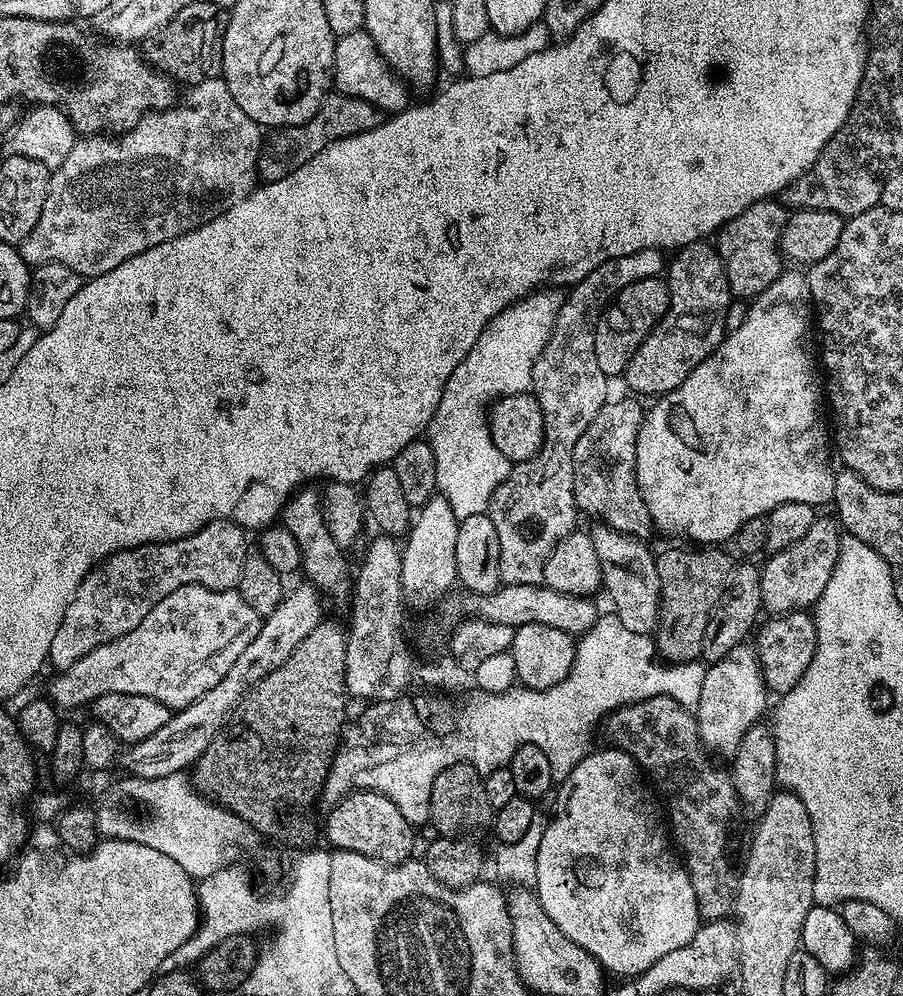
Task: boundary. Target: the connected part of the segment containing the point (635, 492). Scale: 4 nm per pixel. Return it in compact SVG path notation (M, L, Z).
M609 399L598 410L594 422L586 426L582 438L578 438L572 455L574 498L577 509L583 515L585 512L593 516L601 525L637 538L648 538L654 532L652 519L636 484L636 435L644 421L645 409L636 400Z

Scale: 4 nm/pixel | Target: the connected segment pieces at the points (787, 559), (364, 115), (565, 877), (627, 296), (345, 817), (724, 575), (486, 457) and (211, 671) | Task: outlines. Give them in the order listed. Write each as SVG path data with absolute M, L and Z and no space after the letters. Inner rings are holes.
M818 518L798 542L786 546L786 550L771 553L760 568L763 611L768 614L787 614L811 609L818 602L838 558L842 529L835 519Z
M333 91L324 99L318 114L314 114L314 118L310 118L305 124L298 126L277 128L269 135L272 136L269 140L267 137L263 141L258 165L259 179L267 182L286 178L286 174L298 170L298 166L310 162L310 158L314 158L314 154L318 154L326 146L330 146L330 142L374 130L378 125L383 124L385 119L385 113L370 106L370 102L362 102L362 98L343 96L342 93Z
M604 746L601 752L596 751L589 751L587 756L580 759L578 766L574 766L574 770L570 770L568 777L559 781L558 791L555 793L555 796L557 795L556 813L551 813L546 826L546 834L542 834L542 846L538 846L538 874L534 891L540 900L542 910L546 910L546 914L554 922L554 926L558 926L558 930L562 930L562 934L566 934L566 938L570 938L570 942L578 942L578 946L582 946L582 950L590 953L605 973L612 975L613 972L616 976L624 976L620 978L635 978L641 976L646 970L650 970L650 966L654 966L654 962L658 962L658 958L689 944L702 921L692 879L687 868L684 867L681 857L674 851L674 844L670 839L670 832L666 827L661 805L659 808L655 798L648 793L649 785L642 775L640 765L621 748Z
M647 276L641 280L636 280L630 286L621 288L620 291L612 297L607 307L605 307L600 321L596 324L594 355L598 358L598 366L602 370L602 374L606 374L609 378L623 377L624 372L628 368L630 358L634 358L638 346L650 334L652 327L664 317L667 309L668 286L660 276Z
M354 790L329 812L332 813L328 816L328 825L325 828L323 825L322 832L328 835L333 849L354 850L358 854L366 854L366 858L380 860L383 864L401 864L413 855L413 825L402 818L398 806L394 806L394 802L390 802L390 798L381 792Z
M704 546L700 552L672 548L656 556L660 583L660 618L654 633L659 655L673 664L688 664L700 660L702 638L706 634L708 617L716 609L718 598L732 573L734 560L719 547Z
M452 384L452 388L444 388L442 402L438 402L438 410L426 429L427 442L434 450L437 493L444 496L446 502L450 502L450 510L454 510L459 521L470 518L473 514L488 512L494 490L498 490L498 486L512 471L512 461L506 458L506 454L502 454L502 450L498 450L498 446L494 446L490 438L487 425L489 408L484 400L480 400L480 396L456 396L456 384Z
M201 584L182 586L174 590L174 594L166 594L130 634L90 650L90 654L78 658L74 666L57 671L46 692L47 699L57 709L65 710L91 705L93 700L106 694L138 694L154 698L173 710L185 708L226 678L226 670L230 670L230 666L238 662L242 650L254 642L254 634L258 634L261 623L262 618L251 606L246 606L239 591L213 590Z

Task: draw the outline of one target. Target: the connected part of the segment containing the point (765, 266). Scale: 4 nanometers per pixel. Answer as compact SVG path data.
M779 199L756 200L720 229L714 247L722 258L733 297L755 298L770 286L770 282L779 278L782 271L780 235L789 215L789 209Z

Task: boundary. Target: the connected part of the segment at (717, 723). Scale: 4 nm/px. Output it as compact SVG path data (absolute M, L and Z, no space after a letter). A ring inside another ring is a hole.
M745 642L734 646L726 658L717 664L708 664L702 678L702 698L698 698L695 710L696 725L700 741L709 753L731 757L738 750L738 742L742 742L746 730L761 723L764 711L767 713L770 693L764 687L764 675L760 669L760 660L756 657L756 649Z

